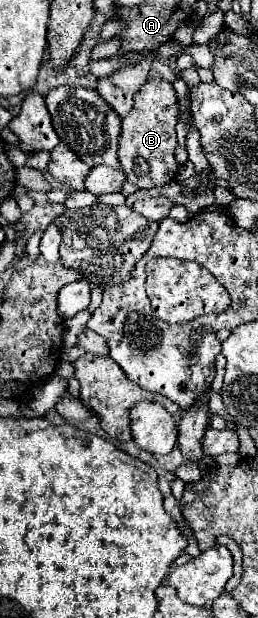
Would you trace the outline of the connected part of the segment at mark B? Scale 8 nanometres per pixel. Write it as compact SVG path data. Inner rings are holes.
M154 79L145 83L127 118L123 118L123 134L119 138L119 162L125 170L127 181L139 189L163 186L174 180L179 170L175 160L175 124L177 124L177 96L172 83Z

